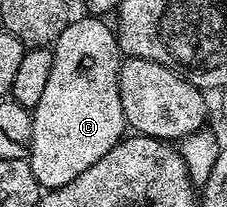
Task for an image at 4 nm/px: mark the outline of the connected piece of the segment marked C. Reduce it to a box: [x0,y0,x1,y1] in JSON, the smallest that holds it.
[27,16,126,191]

